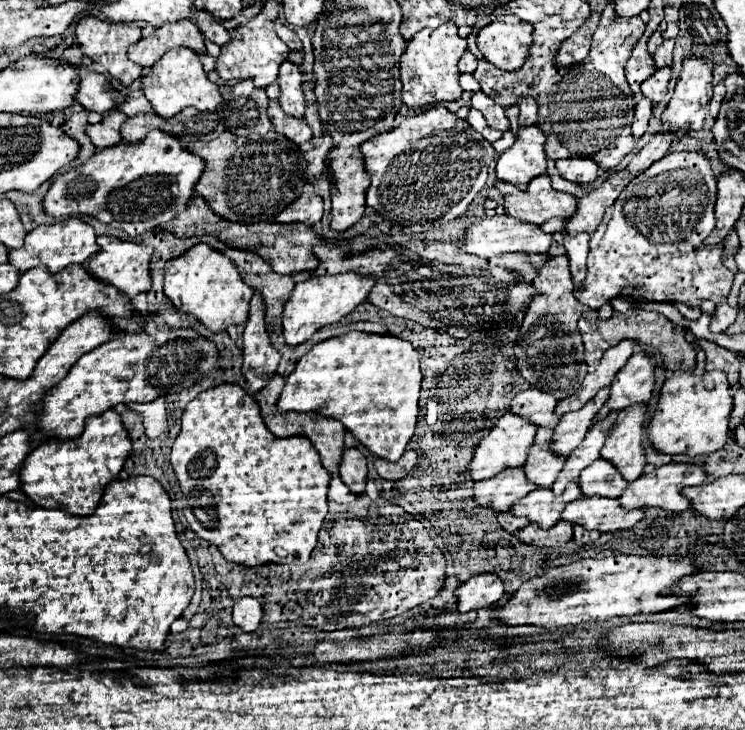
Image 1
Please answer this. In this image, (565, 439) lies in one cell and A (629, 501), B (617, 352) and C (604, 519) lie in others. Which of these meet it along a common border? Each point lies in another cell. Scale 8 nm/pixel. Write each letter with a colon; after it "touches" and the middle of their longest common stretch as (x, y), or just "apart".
A: apart
B: touches (586, 402)
C: apart

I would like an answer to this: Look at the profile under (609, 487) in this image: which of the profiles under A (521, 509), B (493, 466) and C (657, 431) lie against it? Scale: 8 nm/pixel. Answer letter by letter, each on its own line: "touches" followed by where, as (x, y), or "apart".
A: touches (580, 487)
B: apart
C: apart

